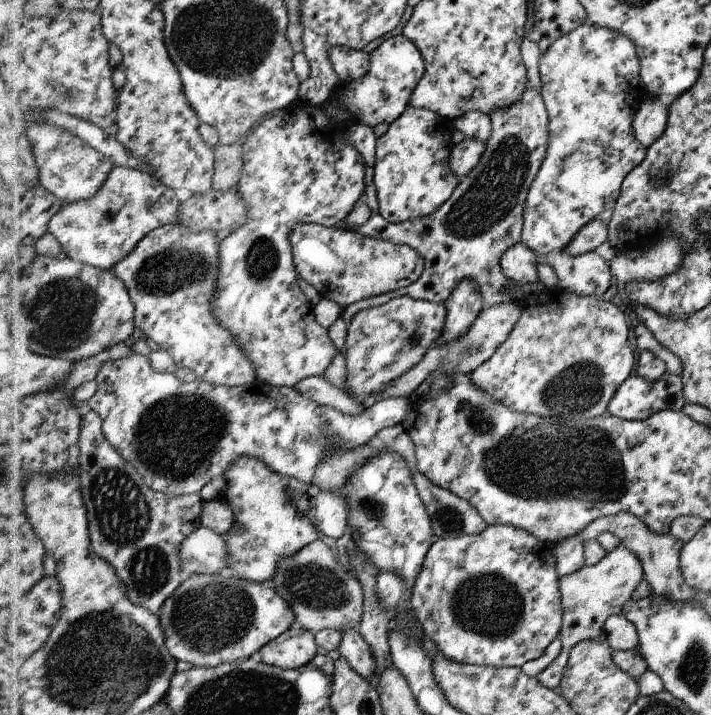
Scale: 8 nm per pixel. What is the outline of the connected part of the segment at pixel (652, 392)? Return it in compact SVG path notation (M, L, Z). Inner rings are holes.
M665 372L658 381L646 381L640 375L631 375L609 403L607 412L626 421L644 421L662 410L681 411L686 406L684 382L680 375Z

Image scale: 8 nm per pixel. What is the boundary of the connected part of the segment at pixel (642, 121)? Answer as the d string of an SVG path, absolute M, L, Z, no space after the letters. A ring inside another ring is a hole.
M647 96L633 122L635 138L647 148L665 133L669 121L669 108L656 97Z

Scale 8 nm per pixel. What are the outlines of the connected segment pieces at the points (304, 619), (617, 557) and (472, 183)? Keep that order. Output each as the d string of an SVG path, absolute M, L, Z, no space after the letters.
M321 539L290 558L282 558L269 583L292 606L296 624L303 630L312 631L315 636L325 629L340 633L356 629L364 617L364 588L345 565L337 563L332 550Z
M620 544L608 552L596 565L585 565L580 571L561 577L561 606L564 608L564 621L561 625L561 654L536 677L550 691L559 690L568 665L568 657L578 642L587 639L603 639L605 622L614 615L623 613L630 602L632 593L645 578L644 564L633 551Z
M529 80L527 86L524 96L516 105L489 114L491 132L485 142L485 152L475 168L461 179L453 197L444 202L437 213L404 223L388 223L378 210L377 191L373 184L377 138L372 127L359 121L347 125L346 136L364 160L364 200L371 209L371 218L360 227L348 225L346 220L336 226L354 229L374 239L410 246L420 252L425 260L424 273L410 287L371 297L344 308L342 316L347 322L360 310L381 306L403 295L444 304L464 280L473 281L480 287L484 307L522 301L523 294L520 291L504 291L510 286L511 280L502 273L501 259L506 250L521 242L525 201L542 162L548 156L550 138L549 116L541 92L534 89Z

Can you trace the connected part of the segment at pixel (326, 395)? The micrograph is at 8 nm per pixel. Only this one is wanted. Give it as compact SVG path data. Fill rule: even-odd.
M307 377L298 382L295 388L305 398L334 407L350 417L356 417L365 412L366 404L358 403L346 391L330 385L324 377Z

